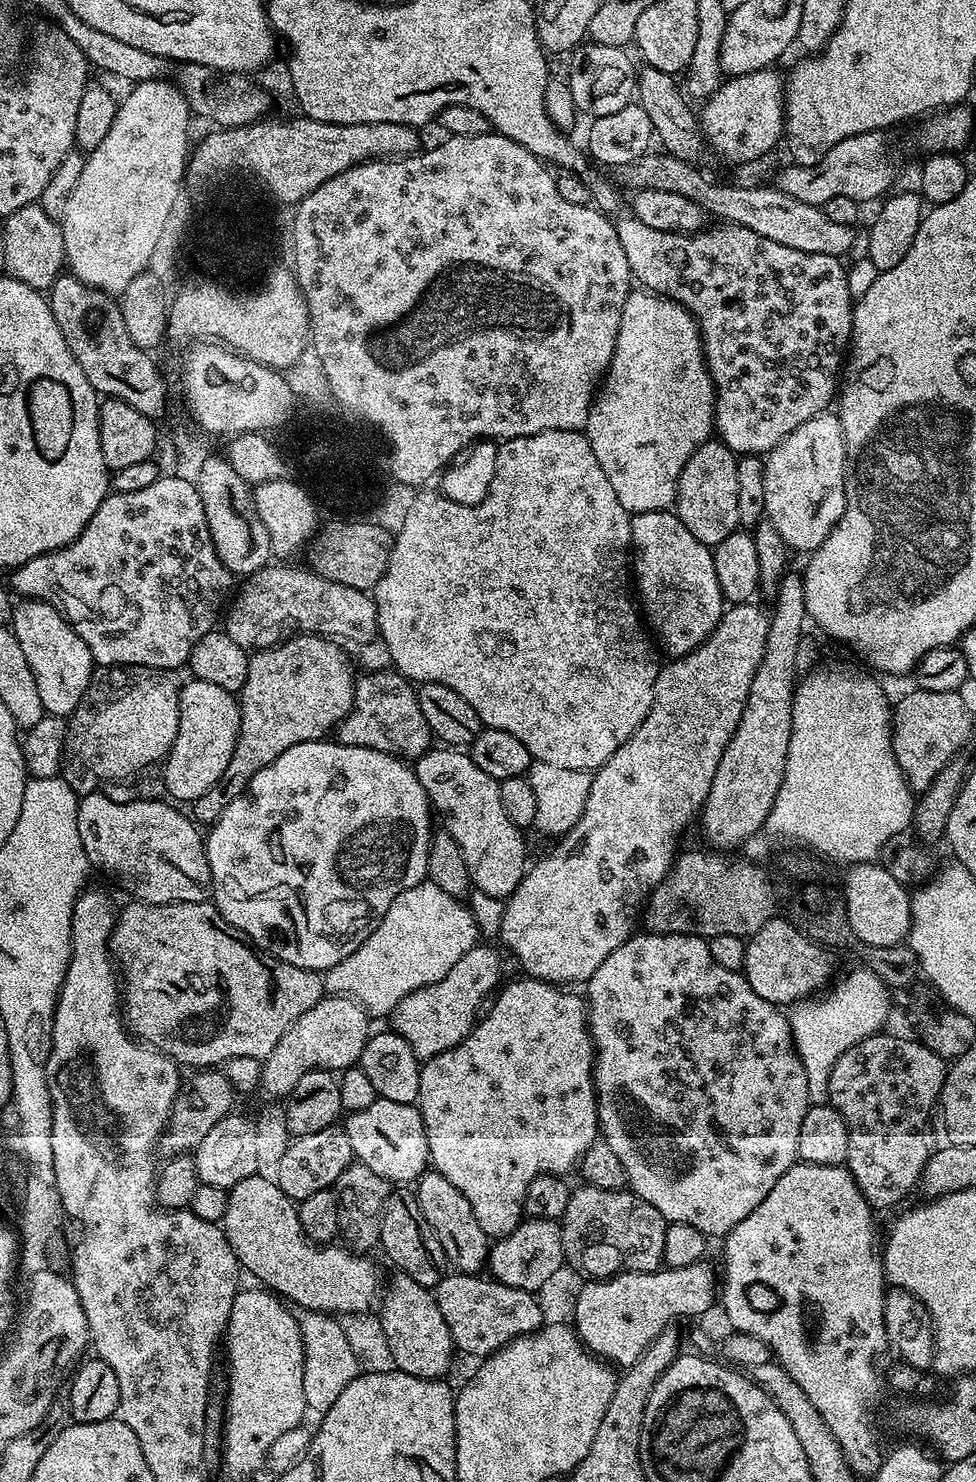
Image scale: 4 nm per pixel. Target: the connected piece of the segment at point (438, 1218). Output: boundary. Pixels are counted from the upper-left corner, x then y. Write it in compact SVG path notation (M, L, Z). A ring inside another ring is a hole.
M429 1170L415 1181L414 1191L418 1206L422 1206L426 1222L434 1230L438 1242L442 1242L444 1259L455 1271L479 1273L488 1263L490 1237L478 1226L478 1218L474 1218L474 1210L470 1210L470 1202L447 1180L435 1170ZM453 1264L453 1265L452 1265Z

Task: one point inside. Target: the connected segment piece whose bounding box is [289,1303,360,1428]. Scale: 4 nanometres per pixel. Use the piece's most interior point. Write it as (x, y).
(329, 1364)

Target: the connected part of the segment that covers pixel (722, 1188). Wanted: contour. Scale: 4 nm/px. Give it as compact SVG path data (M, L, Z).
M647 930L641 931L641 933L641 936L639 934L629 936L628 941L622 946L618 946L618 950L614 950L614 954L610 954L610 958L606 958L606 962L602 962L602 966L598 966L598 970L594 970L592 977L586 981L586 989L588 988L588 992L586 991L588 1032L592 1035L592 1047L594 1049L592 1082L596 1087L596 1106L598 1122L600 1123L599 1135L602 1137L603 1143L608 1144L610 1150L614 1150L614 1154L618 1154L618 1159L626 1170L627 1187L634 1195L650 1202L650 1206L654 1206L654 1210L658 1210L658 1214L662 1214L670 1222L686 1222L686 1226L698 1226L698 1230L702 1230L705 1236L709 1238L715 1238L715 1236L723 1238L728 1235L730 1230L734 1230L734 1226L738 1226L738 1222L742 1222L742 1218L746 1218L746 1214L758 1210L762 1198L766 1198L766 1194L770 1194L770 1190L774 1190L774 1182L778 1182L778 1178L782 1178L782 1174L786 1174L786 1170L790 1170L790 1166L797 1163L799 1131L802 1127L802 1120L806 1117L807 1110L810 1107L806 1070L803 1069L800 1056L796 1052L796 1044L792 1041L792 1026L789 1017L785 1013L783 1016L780 1013L783 1011L777 1005L766 1002L766 998L758 998L758 994L754 994L754 990L741 973L726 970L726 966L718 966L718 962L714 962L714 958L710 954L707 939L686 933L654 933Z

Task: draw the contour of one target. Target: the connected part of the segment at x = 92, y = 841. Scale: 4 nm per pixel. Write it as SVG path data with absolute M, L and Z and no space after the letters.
M103 791L86 793L79 797L78 806L78 838L82 838L82 846L88 855L88 863L93 869L101 868L112 880L117 880L126 891L129 897L145 904L177 904L178 902L198 902L203 904L212 900L212 875L210 874L210 862L204 853L205 837L201 829L187 815L184 816L171 803L163 804L163 799L141 799L141 800L116 800L109 797Z

